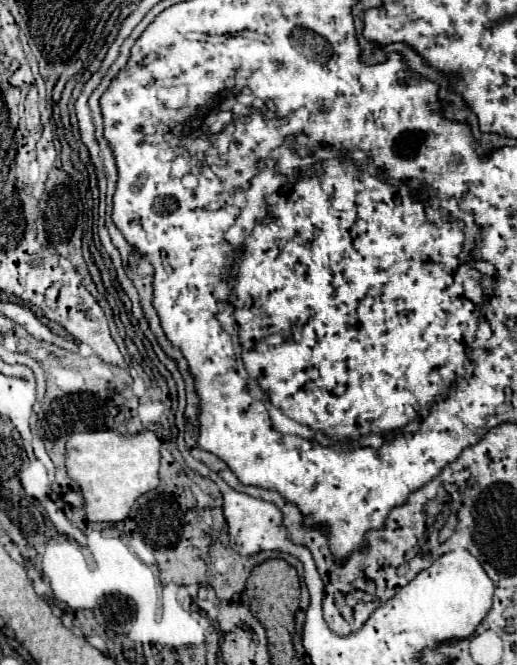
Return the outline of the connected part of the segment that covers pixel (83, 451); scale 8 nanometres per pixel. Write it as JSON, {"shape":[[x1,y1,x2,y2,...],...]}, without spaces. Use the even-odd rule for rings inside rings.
{"shape":[[91,431,91,433,73,433,69,435,65,443,65,467,67,475,79,485,83,499,85,499,85,511,87,511,87,521,101,521,101,523,119,523,127,519,131,505,137,501,139,495,147,493,158,487,159,479,159,459,161,459,161,441,155,437,155,433,145,431,139,433,137,437,121,437,115,435,113,431]]}

